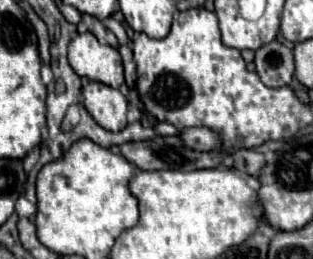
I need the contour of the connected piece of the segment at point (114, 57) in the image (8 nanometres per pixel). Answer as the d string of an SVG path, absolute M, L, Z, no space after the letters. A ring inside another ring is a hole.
M82 31L72 39L68 61L80 77L100 81L114 89L124 85L124 67L118 49L102 45L90 31Z

